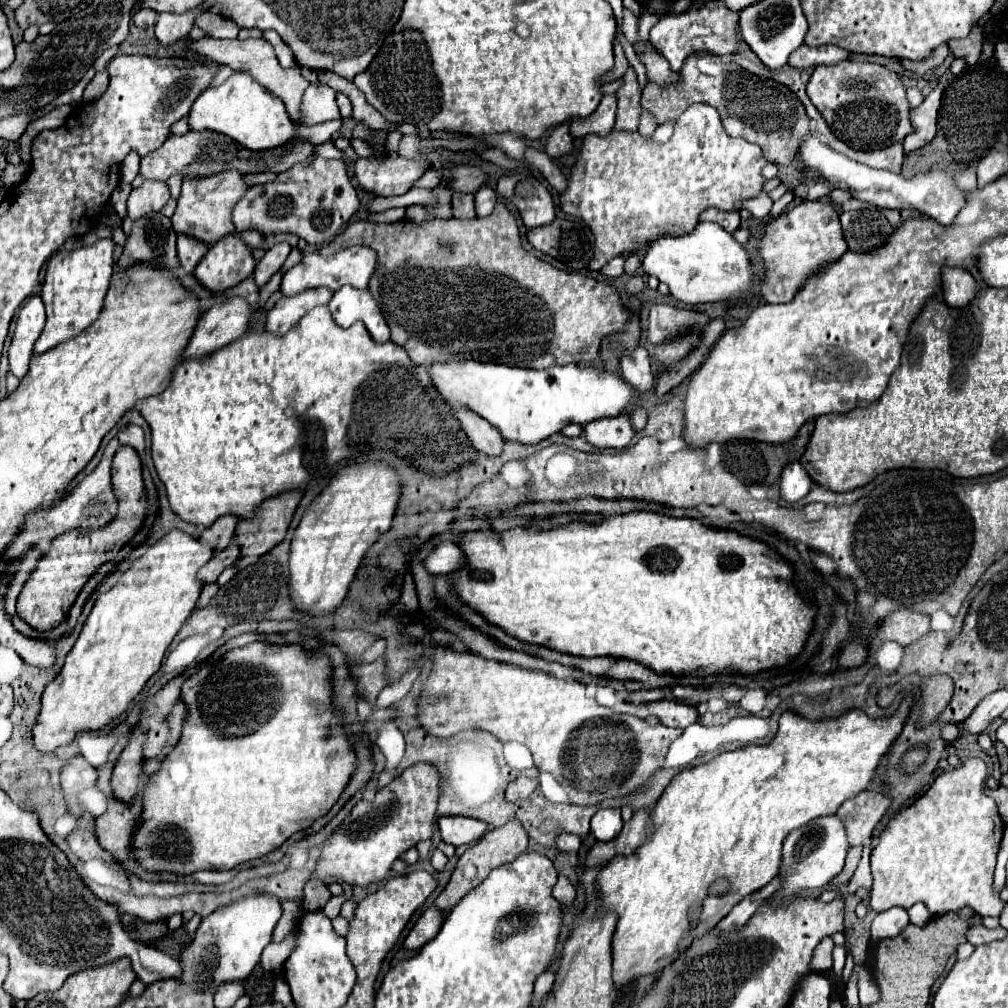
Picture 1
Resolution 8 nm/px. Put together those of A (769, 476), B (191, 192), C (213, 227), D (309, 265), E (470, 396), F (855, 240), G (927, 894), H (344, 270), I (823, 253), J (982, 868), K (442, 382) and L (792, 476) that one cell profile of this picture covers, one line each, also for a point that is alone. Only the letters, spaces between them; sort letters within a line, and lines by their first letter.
A
B C
D H
E K
F
G J
I
L

